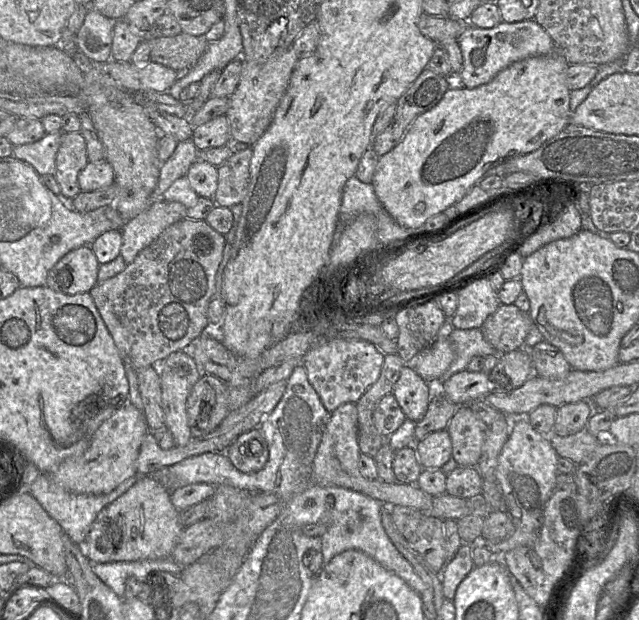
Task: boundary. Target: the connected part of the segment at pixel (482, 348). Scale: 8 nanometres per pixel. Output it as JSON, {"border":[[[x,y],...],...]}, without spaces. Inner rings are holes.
{"border":[[[454,328],[448,338],[453,345],[455,359],[440,379],[441,382],[465,370],[474,356],[499,355],[498,351],[484,338],[480,328]]]}

